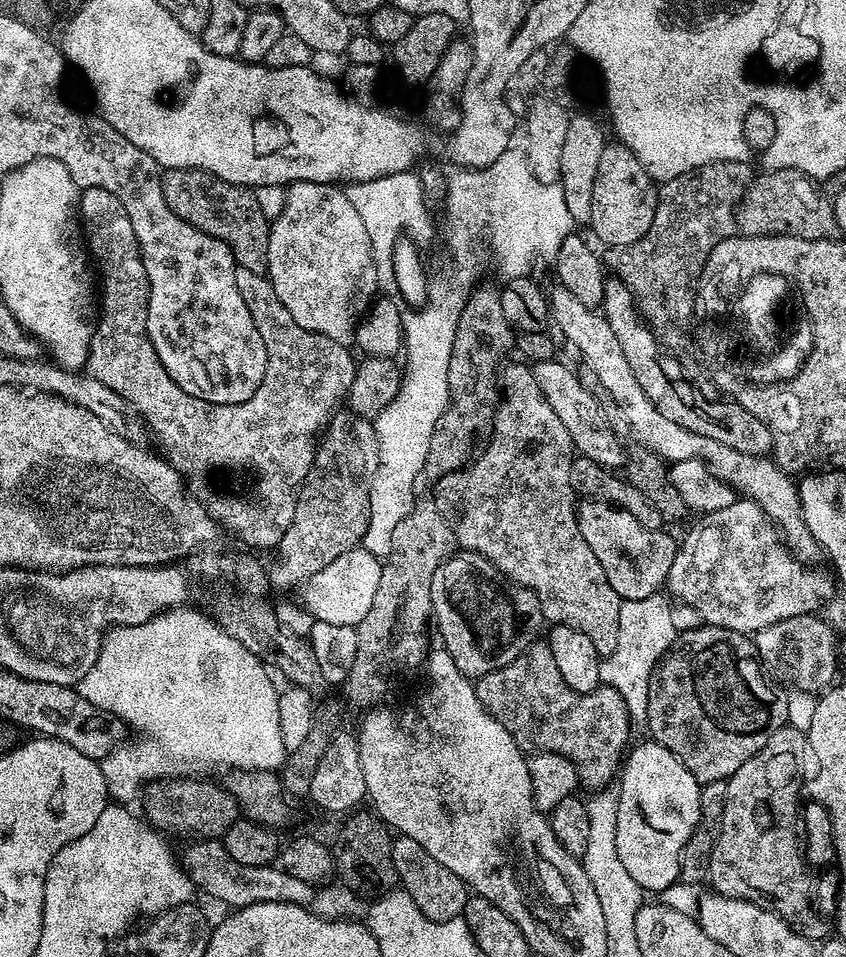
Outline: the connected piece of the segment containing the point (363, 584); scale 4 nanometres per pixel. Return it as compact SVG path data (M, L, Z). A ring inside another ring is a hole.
M355 547L346 550L346 554L338 554L334 562L320 566L312 577L302 584L304 601L302 607L313 621L330 622L334 626L350 626L362 622L374 606L374 596L379 588L382 560L376 557L367 547Z

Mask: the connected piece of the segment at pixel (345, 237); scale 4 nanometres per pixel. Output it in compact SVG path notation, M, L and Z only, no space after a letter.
M322 183L289 185L282 214L276 216L269 227L267 262L266 274L293 325L322 333L333 343L346 344L355 337L358 325L378 292L377 264L365 223L341 187Z

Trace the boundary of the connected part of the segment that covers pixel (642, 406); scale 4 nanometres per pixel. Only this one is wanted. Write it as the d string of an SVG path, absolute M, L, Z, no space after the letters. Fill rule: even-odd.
M556 286L548 296L550 320L556 328L580 351L583 367L597 372L598 382L602 384L606 397L616 403L618 411L624 415L628 428L632 431L632 440L648 448L661 457L669 465L683 460L700 460L722 482L735 488L741 497L760 504L764 513L772 519L772 523L786 537L787 543L801 557L820 556L822 549L816 539L804 525L800 509L800 493L791 475L785 474L773 466L767 459L750 454L739 453L730 446L714 438L702 438L702 434L694 434L694 430L686 430L686 426L678 426L678 422L670 422L663 414L654 410L654 402L646 398L646 393L634 378L634 370L626 363L626 354L622 354L622 346L618 343L618 334L610 330L610 322L595 308L587 308L564 287Z

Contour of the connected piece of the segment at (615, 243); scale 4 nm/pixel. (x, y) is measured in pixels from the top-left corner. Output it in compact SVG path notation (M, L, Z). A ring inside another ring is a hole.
M608 142L602 151L597 181L594 182L593 212L590 228L609 249L630 246L650 230L656 213L658 184L638 162L634 153L619 142Z

